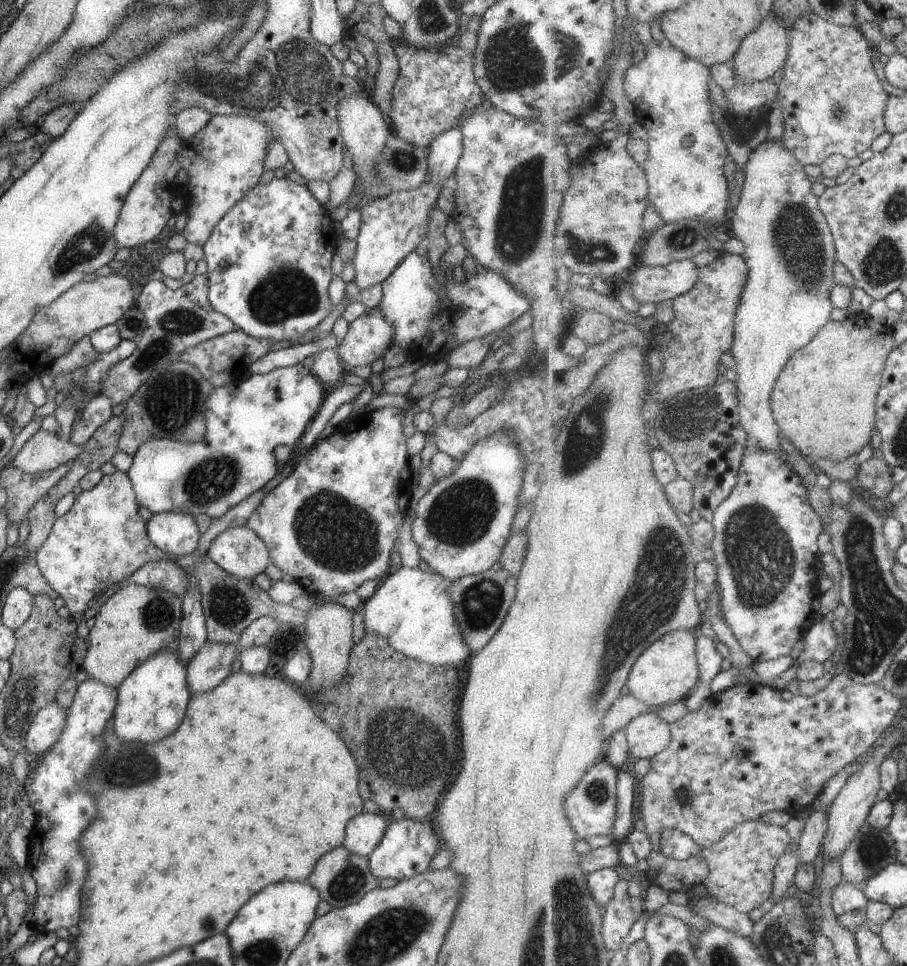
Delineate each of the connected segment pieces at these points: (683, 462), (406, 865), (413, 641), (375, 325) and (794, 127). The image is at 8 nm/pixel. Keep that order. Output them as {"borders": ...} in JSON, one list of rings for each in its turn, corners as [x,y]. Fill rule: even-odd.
{"borders":[[[[726,381],[708,388],[683,392],[666,400],[652,422],[652,434],[675,461],[680,476],[694,486],[694,505],[700,516],[713,522],[718,508],[738,486],[742,458],[750,445],[739,420],[735,383]]],[[[396,815],[393,822],[383,831],[377,846],[368,854],[368,867],[377,880],[381,878],[395,878],[398,881],[408,879],[425,871],[433,856],[441,848],[430,820],[416,821],[414,818]]],[[[423,565],[415,568],[402,566],[389,572],[373,594],[361,601],[357,608],[362,614],[364,632],[381,635],[391,648],[406,657],[429,664],[456,666],[470,657],[470,650],[453,616],[446,591],[450,582]]],[[[369,308],[349,322],[345,336],[335,347],[335,353],[345,369],[371,364],[384,356],[391,340],[391,324],[385,322],[379,308]]],[[[814,12],[803,14],[803,16],[795,22],[795,26],[793,26],[790,32],[790,56],[787,58],[783,68],[783,76],[778,84],[779,95],[777,96],[777,104],[783,108],[783,114],[785,114],[783,144],[797,156],[797,160],[799,160],[803,166],[819,165],[821,167],[829,156],[834,156],[835,154],[841,154],[848,160],[855,159],[861,156],[863,152],[867,152],[867,150],[871,149],[873,142],[875,142],[881,134],[886,132],[885,112],[890,96],[885,92],[885,88],[881,85],[881,80],[879,80],[879,76],[877,76],[877,72],[875,72],[873,59],[876,56],[877,54],[873,50],[873,45],[867,41],[867,38],[865,38],[858,26],[851,27],[827,22],[827,20],[823,20],[821,16],[818,16]]]]}

